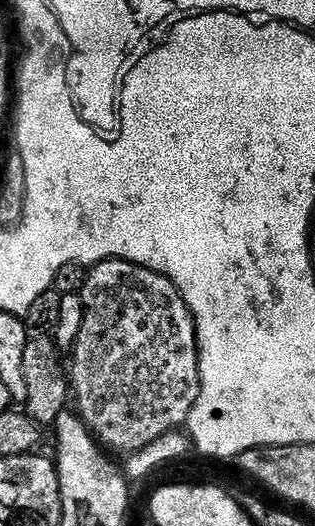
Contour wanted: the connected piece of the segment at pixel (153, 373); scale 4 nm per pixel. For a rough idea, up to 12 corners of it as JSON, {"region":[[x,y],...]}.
{"region":[[100,262],[68,381],[107,451],[185,427],[196,318],[167,278]]}

